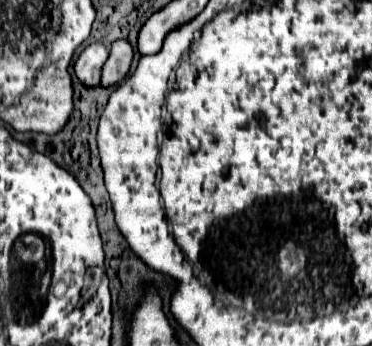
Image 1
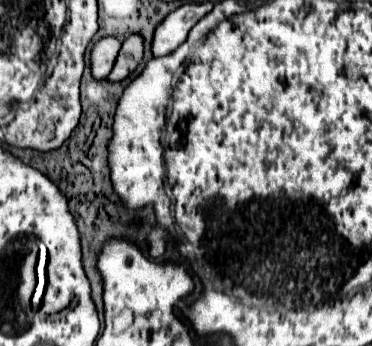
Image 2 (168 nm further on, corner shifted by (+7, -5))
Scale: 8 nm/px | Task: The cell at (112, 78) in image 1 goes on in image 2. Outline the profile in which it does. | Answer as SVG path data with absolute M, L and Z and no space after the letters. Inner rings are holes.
M130 34L122 44L122 50L116 58L116 64L114 64L108 80L120 82L126 76L130 76L142 62L142 56L144 56L144 38L140 34Z

